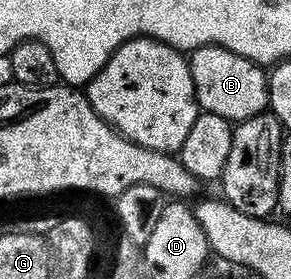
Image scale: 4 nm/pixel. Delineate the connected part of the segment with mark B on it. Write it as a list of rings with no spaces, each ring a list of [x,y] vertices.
[[[196,47],[189,52],[188,62],[196,101],[202,111],[216,113],[231,125],[243,123],[248,117],[267,110],[270,105],[270,80],[259,64],[227,47]]]

